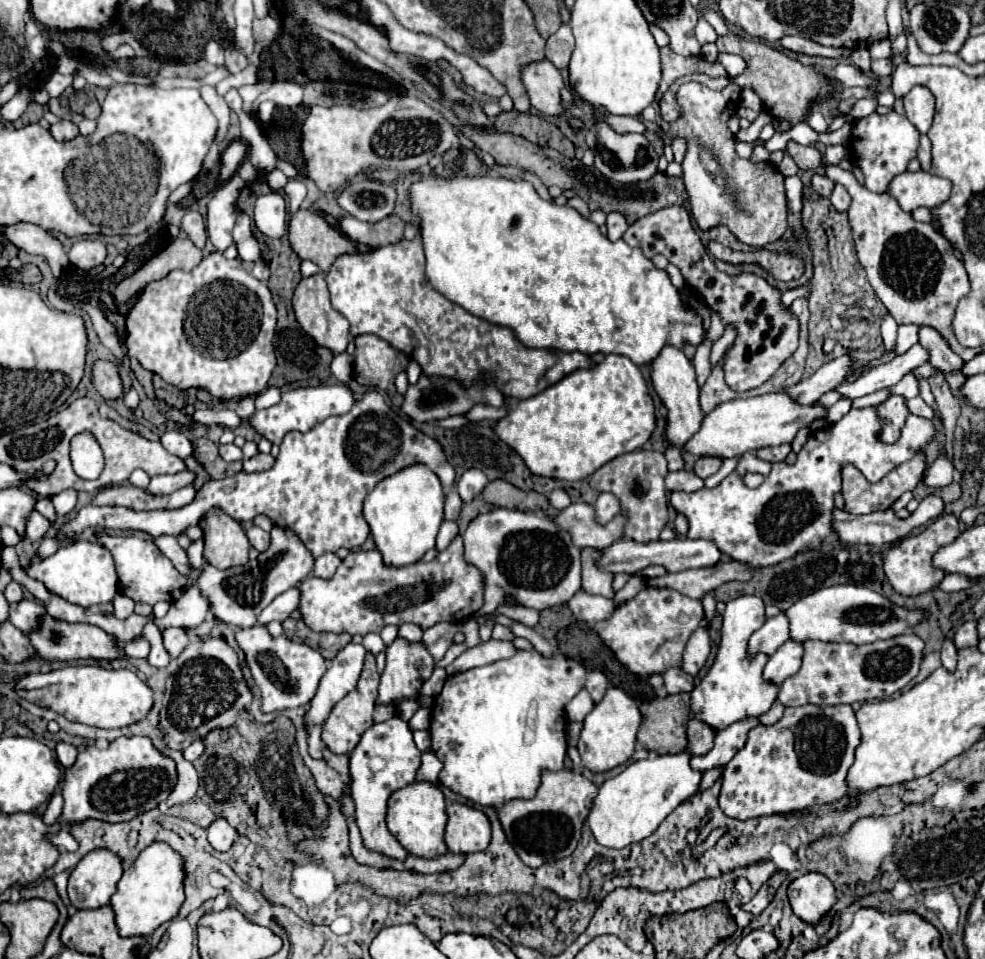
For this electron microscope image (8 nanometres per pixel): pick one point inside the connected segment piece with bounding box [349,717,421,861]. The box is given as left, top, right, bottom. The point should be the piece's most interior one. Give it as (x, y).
(390, 744)

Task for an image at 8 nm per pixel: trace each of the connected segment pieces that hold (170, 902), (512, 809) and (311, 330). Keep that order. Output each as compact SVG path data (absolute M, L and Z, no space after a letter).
M151 843L135 863L123 873L117 893L111 897L115 925L121 937L147 937L165 921L171 921L185 901L183 893L183 859L165 843Z
M541 771L541 785L533 799L513 799L497 809L497 817L503 825L507 841L513 845L521 861L529 867L539 867L561 857L569 857L581 837L583 821L593 807L597 787L589 783L581 773Z
M315 273L311 277L301 279L301 283L297 285L297 289L293 293L293 311L295 311L297 323L303 327L305 333L309 333L317 341L317 345L331 349L335 355L343 353L347 349L349 321L331 307L327 283L325 283L325 277L321 273Z

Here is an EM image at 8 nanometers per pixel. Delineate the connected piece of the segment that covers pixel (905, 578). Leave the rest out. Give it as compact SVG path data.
M941 515L923 533L905 537L899 543L891 545L883 555L883 563L885 563L883 569L885 569L885 575L887 575L889 583L891 583L891 587L899 595L909 595L909 597L937 589L937 585L941 583L941 579L947 573L933 567L933 563L931 563L933 555L937 553L937 547L945 547L945 543L953 543L953 539L957 539L959 533L961 533L959 521L953 515Z

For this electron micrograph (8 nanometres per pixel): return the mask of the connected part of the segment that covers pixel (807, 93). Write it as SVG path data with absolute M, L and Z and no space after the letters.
M727 33L725 37L719 37L719 39L715 41L715 45L717 45L717 49L723 51L723 53L735 53L735 55L743 57L745 63L747 63L745 71L743 71L741 75L737 75L737 77L727 77L727 79L723 79L723 81L721 81L721 79L711 79L711 77L705 77L705 75L687 75L687 77L677 79L677 81L669 87L669 91L663 95L661 103L659 103L659 105L661 105L661 115L663 115L665 121L675 121L675 119L681 115L681 107L679 107L677 101L675 101L675 93L677 93L677 89L679 89L683 83L689 83L689 81L697 81L697 83L701 83L701 85L707 85L707 87L713 89L713 91L721 91L721 89L723 89L725 85L729 85L729 83L737 83L741 89L749 87L749 89L753 89L753 91L761 97L761 101L763 101L763 105L765 105L765 111L769 111L775 119L789 119L793 125L799 123L799 121L803 121L803 119L807 117L807 113L811 111L811 107L813 107L813 103L817 101L817 95L819 95L819 93L833 93L833 85L835 85L835 83L829 81L825 75L817 73L817 71L811 69L811 67L801 65L801 63L795 61L795 59L789 59L785 53L781 53L781 51L777 51L777 49L765 45L763 41L743 39L741 35Z

